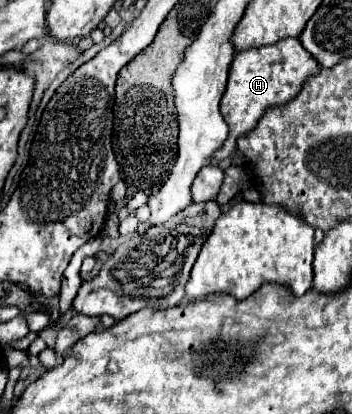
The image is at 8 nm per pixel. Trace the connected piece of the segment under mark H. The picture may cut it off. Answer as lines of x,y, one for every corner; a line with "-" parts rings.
285,38
273,46
261,46
261,48
249,48
235,54
235,60
229,70
227,90
221,98
221,114
229,126
229,134
223,142
223,146
213,154
213,160
223,160
235,152
235,142
241,134
255,128
257,120
269,106
285,104
291,100
299,90
303,80
319,72
317,60
309,56
309,52
301,46
297,38

